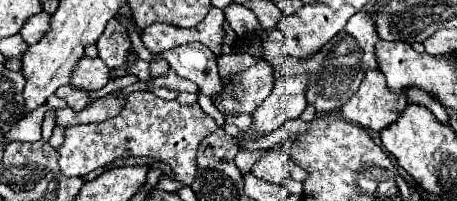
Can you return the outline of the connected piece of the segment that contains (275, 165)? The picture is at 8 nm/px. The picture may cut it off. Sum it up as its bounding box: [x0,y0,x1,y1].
[252,150,288,184]

